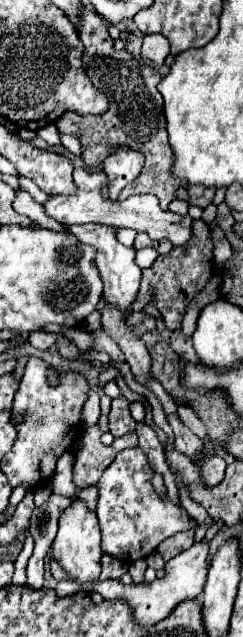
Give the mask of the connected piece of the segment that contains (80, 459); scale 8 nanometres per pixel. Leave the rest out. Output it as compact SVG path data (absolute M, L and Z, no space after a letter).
M97 427L87 429L87 439L81 441L81 447L75 453L75 467L73 467L73 479L77 489L97 485L99 477L103 475L105 467L115 459L115 455L127 447L137 447L137 433L125 433L123 437L117 437L113 445L101 443L101 433Z

